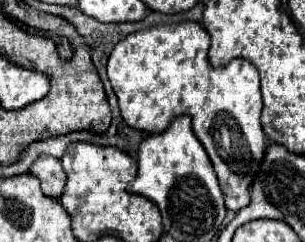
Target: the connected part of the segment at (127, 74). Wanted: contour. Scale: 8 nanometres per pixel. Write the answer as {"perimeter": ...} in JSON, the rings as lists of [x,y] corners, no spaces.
{"perimeter":[[[193,20],[137,30],[115,44],[107,76],[117,94],[121,116],[133,128],[155,134],[165,130],[179,112],[193,118],[193,132],[213,162],[225,206],[237,212],[249,204],[249,184],[267,148],[267,136],[259,122],[263,108],[259,72],[243,58],[215,68],[209,64],[207,50],[209,34]]]}

